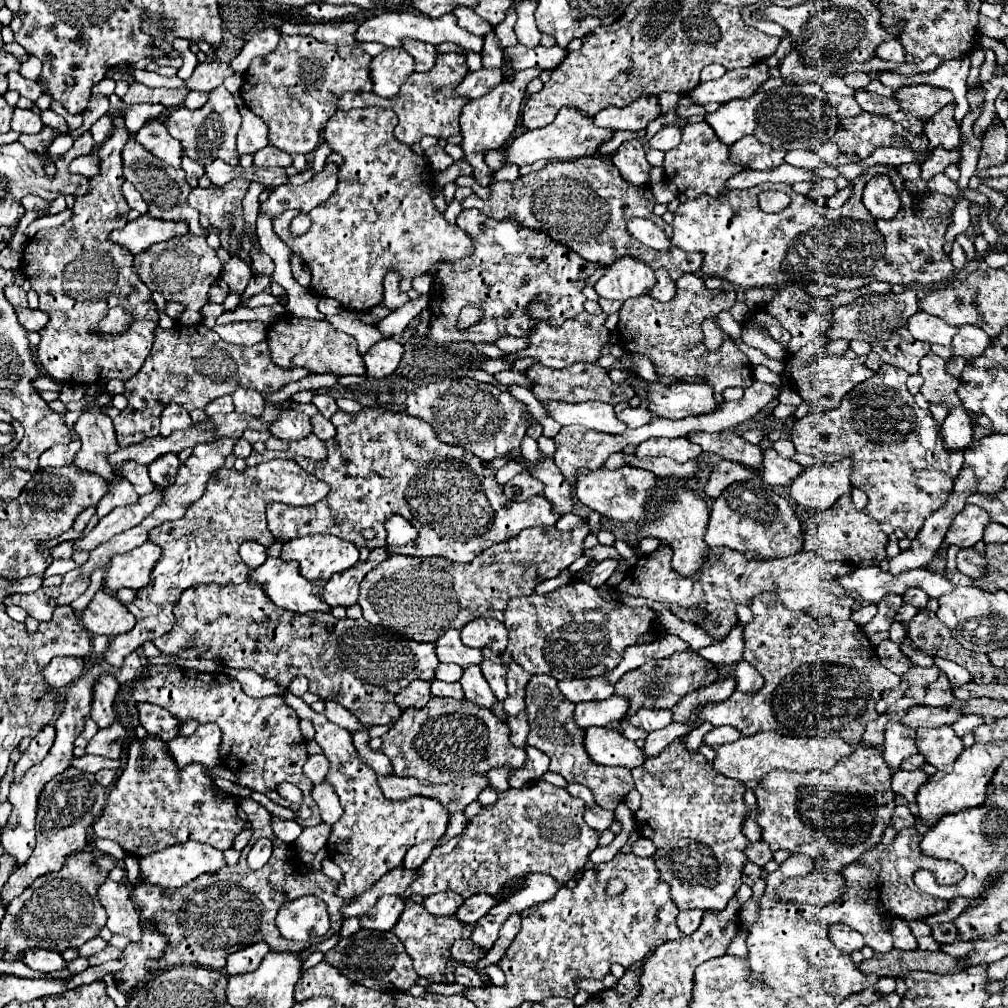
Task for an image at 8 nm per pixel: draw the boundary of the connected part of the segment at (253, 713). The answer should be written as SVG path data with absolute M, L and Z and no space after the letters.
M147 666L141 680L133 684L133 698L137 702L151 702L163 706L181 722L187 722L191 718L197 718L199 722L215 722L223 730L223 742L219 748L221 762L237 774L237 784L247 786L253 792L261 792L273 802L289 806L297 812L297 804L291 804L277 794L279 782L291 782L301 788L303 804L313 810L311 818L297 818L297 822L303 828L321 824L317 804L311 798L313 784L303 774L307 750L305 738L301 736L299 729L300 719L296 712L287 706L287 702L283 702L281 694L267 698L251 698L241 690L239 682L231 680L227 674L221 672L207 674L193 668L169 670L167 666Z

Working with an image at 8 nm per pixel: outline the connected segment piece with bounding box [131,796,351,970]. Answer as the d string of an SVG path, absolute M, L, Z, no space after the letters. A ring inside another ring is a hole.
M235 798L237 804L245 810L247 820L253 824L253 836L249 844L241 850L241 860L237 868L223 868L219 872L201 874L195 882L181 886L179 890L163 890L147 882L137 882L131 888L131 900L135 902L143 920L155 924L155 928L167 936L169 946L165 958L159 962L161 970L181 966L181 964L201 964L213 970L221 970L225 960L235 950L247 948L257 942L267 942L273 952L299 952L307 948L303 942L291 942L279 934L275 926L275 914L279 908L301 896L317 896L327 904L331 916L331 930L337 934L343 924L343 906L351 900L339 898L335 894L337 882L325 876L321 870L311 870L305 862L299 862L295 848L277 840L271 822L273 816L251 798ZM259 840L273 840L273 856L261 870L249 870L245 866L245 856L249 848Z

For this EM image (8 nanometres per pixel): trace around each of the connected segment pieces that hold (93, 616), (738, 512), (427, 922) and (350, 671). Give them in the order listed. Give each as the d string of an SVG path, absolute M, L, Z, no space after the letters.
M101 588L83 610L81 622L93 634L115 638L117 634L129 632L135 626L135 616L125 608L125 604Z
M763 480L735 482L715 498L705 542L713 546L727 546L739 552L753 552L755 558L771 560L791 556L803 548L801 524L787 498L773 492Z
M407 900L399 922L393 926L393 932L403 942L407 954L413 958L413 966L415 966L417 974L423 978L429 978L433 982L443 982L445 980L445 962L451 958L449 948L451 948L453 940L469 938L471 928L473 928L471 924L463 924L455 916L433 916L423 908L423 904Z
M249 580L239 586L211 584L185 590L173 612L173 630L163 634L159 640L153 640L163 654L175 654L179 658L209 658L223 666L249 668L283 688L291 684L291 678L305 676L309 680L309 692L323 696L323 700L339 700L343 708L351 710L367 726L395 722L401 716L399 706L395 706L395 694L415 678L433 680L439 664L433 644L407 640L395 632L383 630L381 626L371 626L365 618L337 620L329 612L291 614L289 610L279 610L279 606L263 594L263 586L255 586Z

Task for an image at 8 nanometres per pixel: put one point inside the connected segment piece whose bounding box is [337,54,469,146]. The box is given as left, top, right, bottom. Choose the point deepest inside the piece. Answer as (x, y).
(427, 104)

